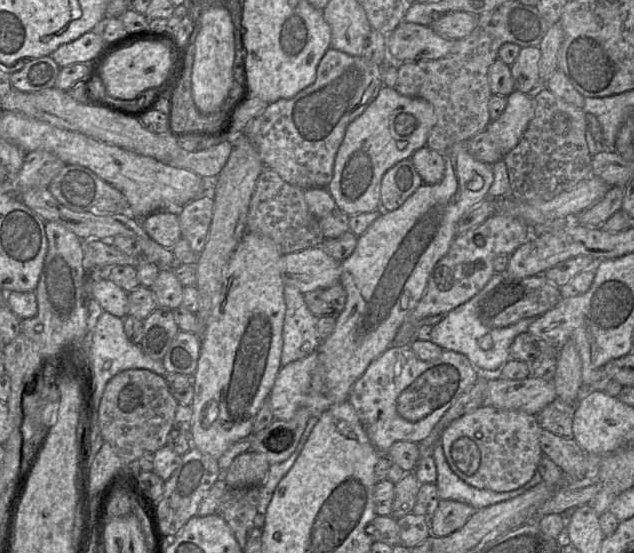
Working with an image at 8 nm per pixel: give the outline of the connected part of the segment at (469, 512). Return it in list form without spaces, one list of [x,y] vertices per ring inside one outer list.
[[[440,500],[430,521],[431,534],[445,537],[465,525],[476,510],[469,504],[454,500]]]

